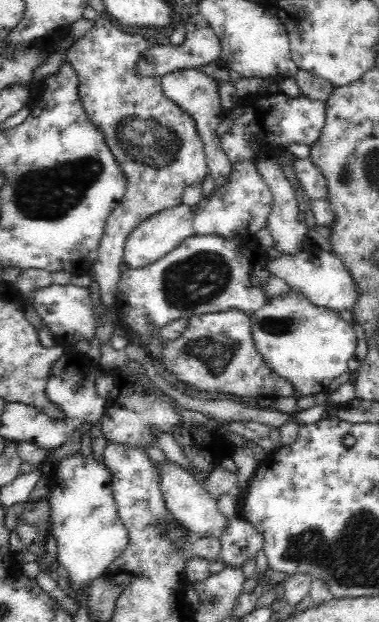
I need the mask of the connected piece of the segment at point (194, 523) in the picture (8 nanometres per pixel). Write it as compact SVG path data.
M158 463L160 473L160 490L165 500L166 508L173 518L183 524L188 532L198 537L214 537L221 540L229 518L219 511L218 501L215 500L204 486L198 485L194 477L176 463Z

